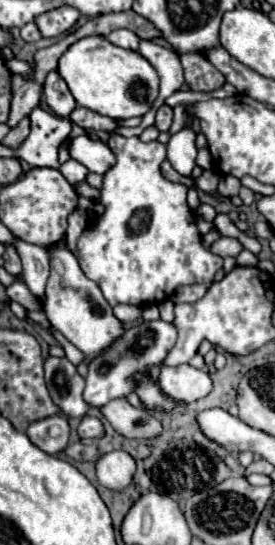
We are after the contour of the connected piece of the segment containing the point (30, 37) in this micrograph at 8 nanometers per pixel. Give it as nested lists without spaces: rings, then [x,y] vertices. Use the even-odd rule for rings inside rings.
[[[28,23],[28,25],[24,25],[24,27],[20,29],[20,37],[30,43],[30,41],[38,41],[42,35],[40,35],[36,23]]]

